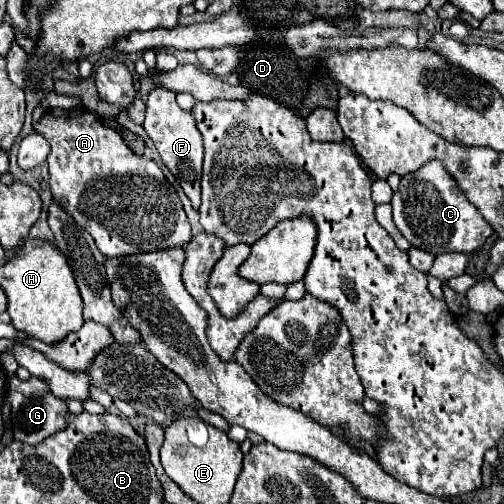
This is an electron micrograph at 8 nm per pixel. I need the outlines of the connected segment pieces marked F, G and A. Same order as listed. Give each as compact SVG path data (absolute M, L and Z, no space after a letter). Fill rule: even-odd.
M156 88L150 92L148 102L146 102L146 118L142 122L142 128L148 132L150 140L154 142L156 150L160 152L162 162L168 166L168 170L180 178L180 186L190 198L194 210L200 208L200 178L202 178L202 136L200 130L196 128L196 120L192 112L184 112L176 104L176 94L168 88Z
M12 376L8 380L8 388L6 388L6 400L12 404L12 430L14 430L14 440L24 442L24 444L38 444L44 438L48 438L50 434L64 430L66 428L66 416L68 412L68 404L56 396L52 396L48 384L44 384L44 380L32 376L30 380L22 382L20 378Z
M86 108L76 110L48 110L40 122L34 124L34 130L42 134L50 144L48 168L50 168L50 190L54 200L94 238L98 250L104 256L128 256L152 250L166 250L184 246L190 242L190 224L182 210L180 198L172 184L164 178L162 170L154 160L136 156L122 140L122 136L106 128L96 114Z

